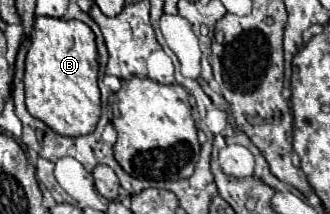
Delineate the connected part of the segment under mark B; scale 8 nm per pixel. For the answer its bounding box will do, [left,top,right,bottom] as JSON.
[25,17,101,137]

